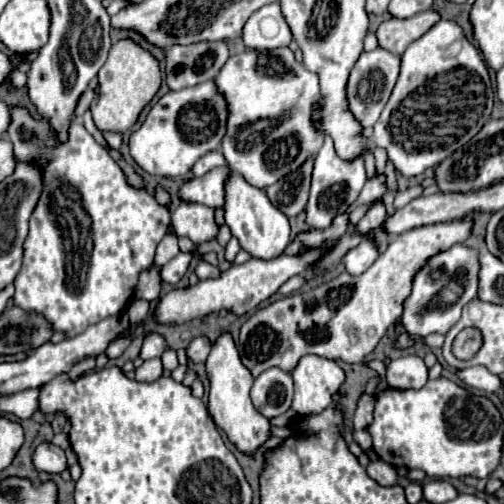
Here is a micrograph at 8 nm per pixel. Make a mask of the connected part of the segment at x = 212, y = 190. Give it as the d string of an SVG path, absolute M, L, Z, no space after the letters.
M219 166L209 170L201 178L191 178L187 184L181 186L181 200L199 202L209 208L221 208L225 204L225 182L231 176L227 166Z

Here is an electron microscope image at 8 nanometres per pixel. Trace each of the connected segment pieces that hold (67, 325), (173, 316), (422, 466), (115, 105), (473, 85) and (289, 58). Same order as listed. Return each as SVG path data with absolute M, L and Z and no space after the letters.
M11 110L11 126L7 130L13 142L17 160L39 160L43 166L45 188L41 200L29 220L29 236L25 240L25 256L21 272L15 278L13 304L23 312L35 312L51 322L53 332L65 332L67 338L85 332L91 324L125 312L137 278L143 270L153 266L155 248L163 240L171 214L159 206L145 188L133 188L127 184L127 176L121 166L109 156L109 152L95 142L79 120L73 120L69 128L69 140L57 144L51 138L51 130L45 122L31 118L27 110Z
M327 242L319 248L309 248L301 254L283 254L275 260L259 260L259 258L251 258L249 262L241 264L241 266L231 266L229 270L221 272L219 278L213 280L199 280L195 286L189 286L185 290L173 290L167 296L161 298L159 306L157 306L157 320L161 324L167 322L189 322L197 316L215 312L215 310L231 310L235 314L245 314L249 310L253 310L261 300L267 300L269 296L273 296L289 278L299 276L299 274L307 274L311 268L315 268L315 264L319 264L319 260L325 256L327 250L333 248L335 242Z
M447 378L427 380L427 384L419 390L387 388L375 394L373 422L365 430L371 434L373 450L383 462L395 468L401 466L419 468L429 478L461 478L461 476L487 478L499 466L501 460L503 420L499 410L489 398L475 396Z
M119 40L111 46L109 58L99 70L99 88L91 104L91 116L99 132L127 132L137 120L143 108L153 100L161 86L159 62L141 46L131 40Z
M439 20L427 34L423 34L403 52L401 72L393 88L393 94L385 104L383 114L373 126L373 142L375 146L387 152L397 172L401 172L403 176L419 176L427 168L435 168L439 160L451 156L451 152L459 150L483 128L483 124L491 118L493 100L495 96L489 72L479 50L465 38L463 30L455 22Z
M289 48L277 50L247 50L243 54L231 56L215 78L219 92L227 98L229 104L229 122L227 134L221 144L221 152L229 168L241 174L251 186L265 190L283 176L297 170L309 156L315 156L323 146L323 136L311 126L311 104L319 96L319 78L305 70L303 64L295 62Z

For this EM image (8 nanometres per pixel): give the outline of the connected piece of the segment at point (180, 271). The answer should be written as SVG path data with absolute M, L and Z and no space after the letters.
M195 246L195 250L191 250L191 252L179 252L173 260L169 260L161 270L161 280L169 282L169 284L177 284L185 276L197 250L199 250L199 246Z

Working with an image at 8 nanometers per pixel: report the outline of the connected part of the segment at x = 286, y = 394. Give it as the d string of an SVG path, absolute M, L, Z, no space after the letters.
M269 368L255 378L251 390L253 406L267 418L285 414L293 400L293 378L289 372L279 368Z

